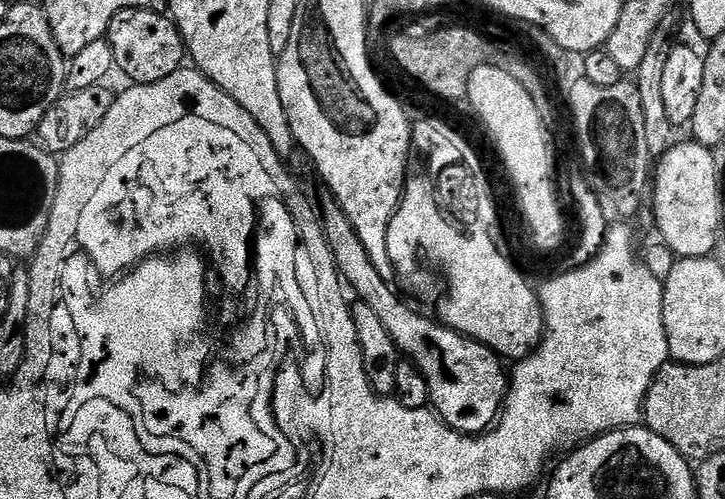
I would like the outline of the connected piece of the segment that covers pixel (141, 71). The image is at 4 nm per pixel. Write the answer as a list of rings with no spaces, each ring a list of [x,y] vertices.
[[[127,8],[112,19],[108,27],[106,39],[113,48],[115,67],[129,76],[132,84],[153,84],[162,78],[170,78],[170,74],[185,67],[186,49],[184,40],[176,24],[164,12],[151,12],[149,8]]]

